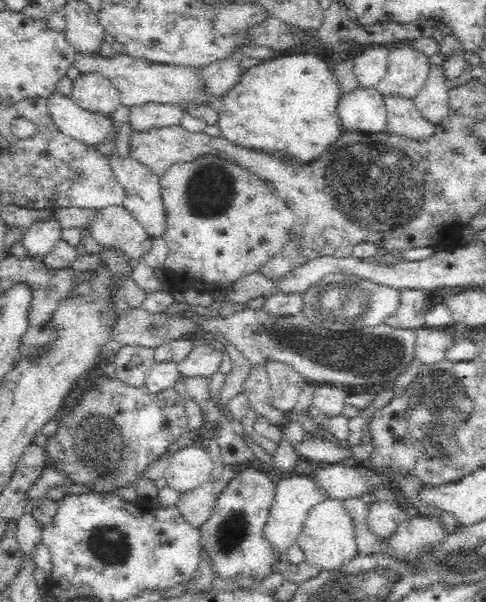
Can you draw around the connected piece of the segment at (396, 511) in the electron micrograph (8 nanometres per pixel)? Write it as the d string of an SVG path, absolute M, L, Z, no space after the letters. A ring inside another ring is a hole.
M377 500L370 504L367 525L372 535L381 540L389 540L394 535L403 511L395 502Z

